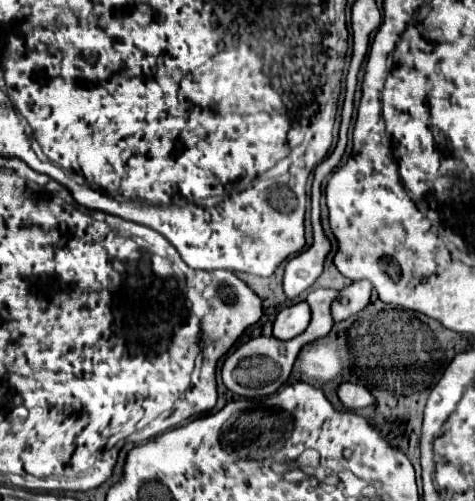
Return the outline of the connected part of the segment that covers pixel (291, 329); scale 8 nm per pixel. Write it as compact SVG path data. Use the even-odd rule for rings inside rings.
M305 301L285 307L273 323L273 337L285 339L285 341L293 339L305 331L305 327L309 325L309 319L311 319L311 311Z

